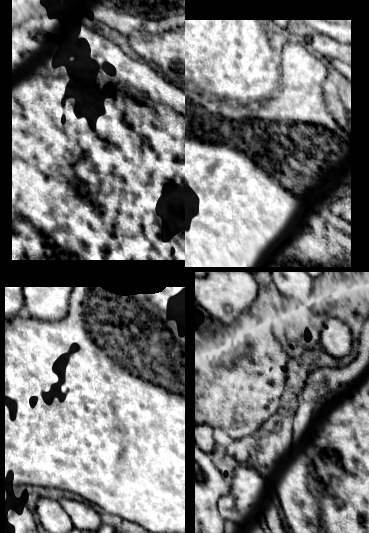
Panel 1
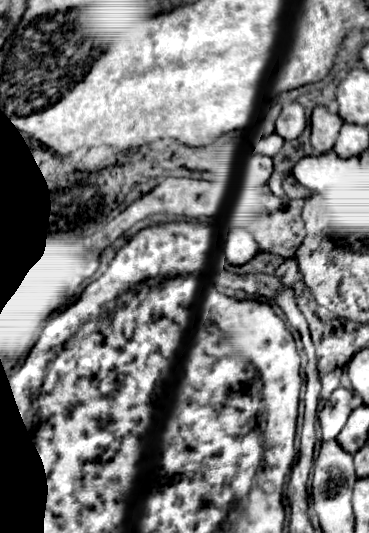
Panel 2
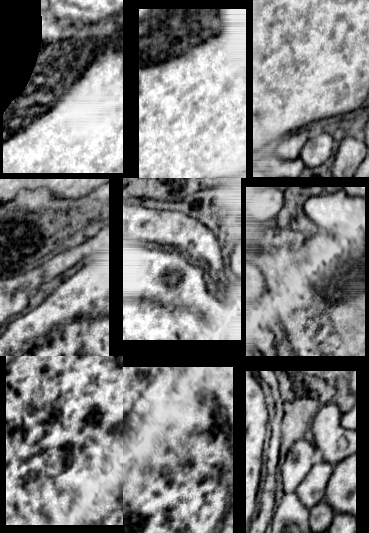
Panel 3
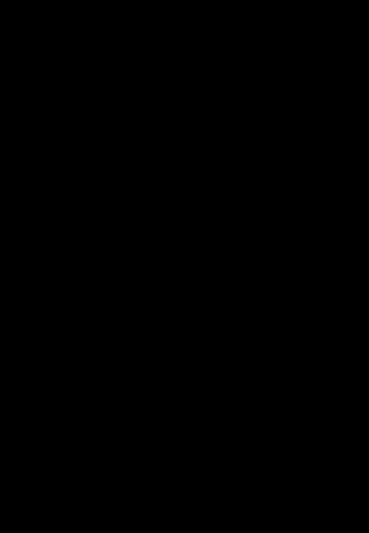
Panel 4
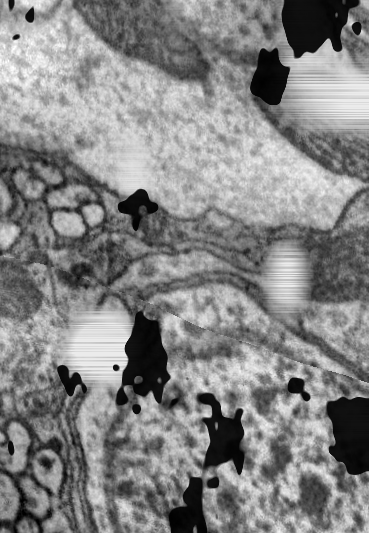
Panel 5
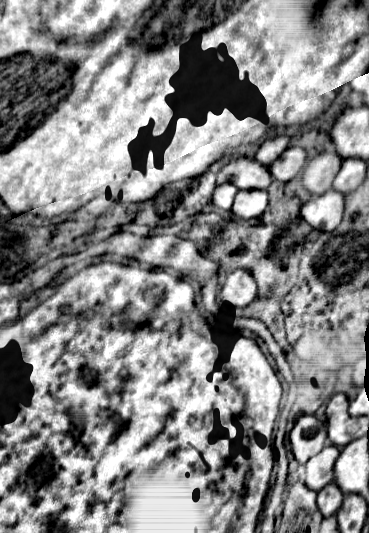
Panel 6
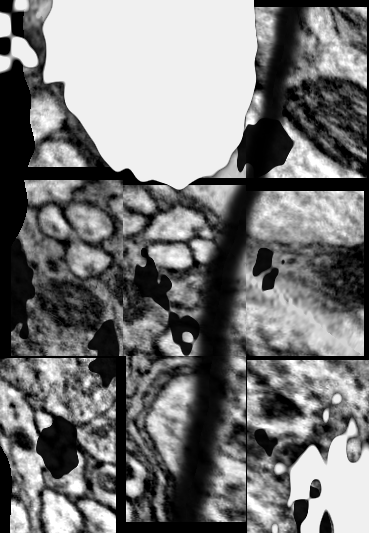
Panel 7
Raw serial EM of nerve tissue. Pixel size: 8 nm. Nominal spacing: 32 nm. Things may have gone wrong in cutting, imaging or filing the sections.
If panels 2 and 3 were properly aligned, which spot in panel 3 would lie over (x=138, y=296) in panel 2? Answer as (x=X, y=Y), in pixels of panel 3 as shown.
(x=66, y=335)

